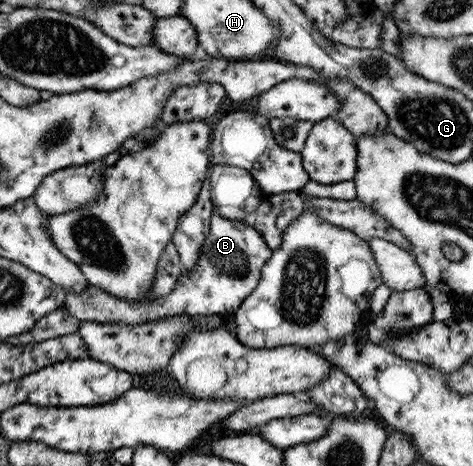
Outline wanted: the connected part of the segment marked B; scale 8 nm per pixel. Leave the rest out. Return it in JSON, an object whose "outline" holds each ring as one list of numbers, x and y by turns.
{"outline":[[214,212,210,216,209,230,203,244,199,246,199,257,195,267,182,271,175,287,165,296,145,302,133,302,115,298,104,290,89,286,83,292,66,292,63,308,76,319,94,323,145,323,157,318,173,315,205,315,233,313,244,298,255,288,260,279,261,267,271,256,272,250,250,221,229,220]]}

